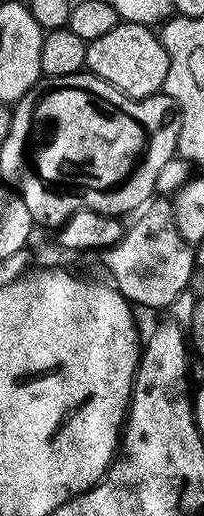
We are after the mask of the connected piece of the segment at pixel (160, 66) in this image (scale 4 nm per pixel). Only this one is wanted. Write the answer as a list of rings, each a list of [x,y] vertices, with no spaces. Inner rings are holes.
[[[120,20],[116,26],[98,36],[86,45],[86,60],[84,61],[87,73],[95,74],[103,82],[109,82],[113,88],[120,91],[127,98],[149,98],[151,94],[159,94],[165,89],[168,82],[168,69],[170,60],[164,45],[160,43],[160,35],[151,26],[143,26],[137,22],[125,22]]]

